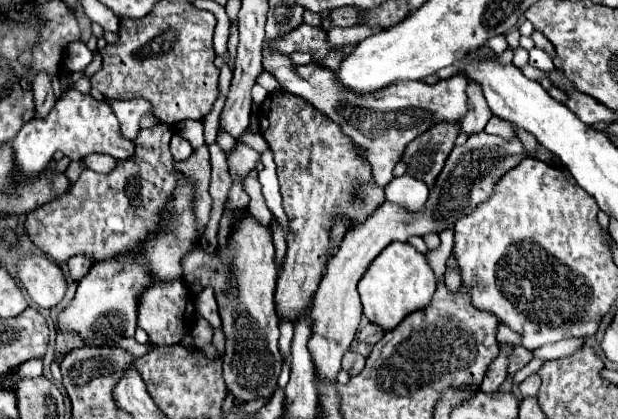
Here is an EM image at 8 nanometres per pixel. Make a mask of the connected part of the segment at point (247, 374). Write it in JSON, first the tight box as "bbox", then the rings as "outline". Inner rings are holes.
{"bbox":[182,213,282,401],"outline":[[[250,213],[244,221],[238,223],[234,237],[230,237],[230,245],[224,253],[206,253],[202,247],[196,247],[182,259],[182,277],[188,287],[199,283],[202,287],[212,286],[216,289],[216,301],[220,307],[220,315],[224,315],[224,333],[226,333],[226,353],[222,357],[224,363],[224,381],[228,391],[238,401],[254,401],[254,399],[268,399],[278,389],[278,377],[282,371],[282,355],[278,347],[278,313],[274,305],[274,291],[276,291],[276,267],[274,267],[274,245],[268,227],[260,227]]]}

